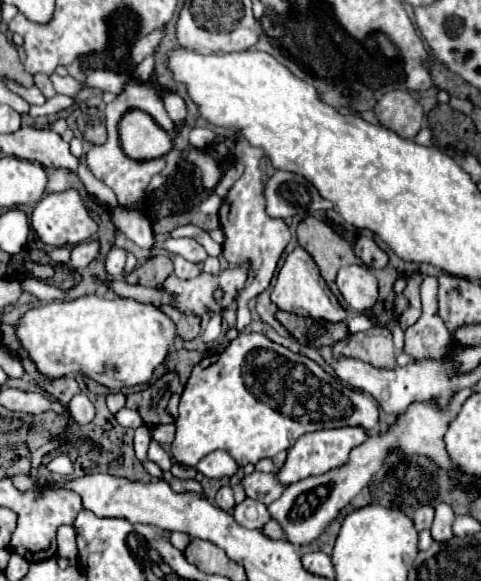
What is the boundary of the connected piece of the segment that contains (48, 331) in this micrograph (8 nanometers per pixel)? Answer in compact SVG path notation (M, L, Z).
M86 295L74 301L52 301L42 307L30 309L16 327L16 335L22 341L22 347L30 351L32 361L46 377L56 379L62 375L80 373L92 377L96 383L108 389L122 389L150 381L154 369L166 359L174 345L176 325L154 305L138 303L126 297L104 299L96 295Z

